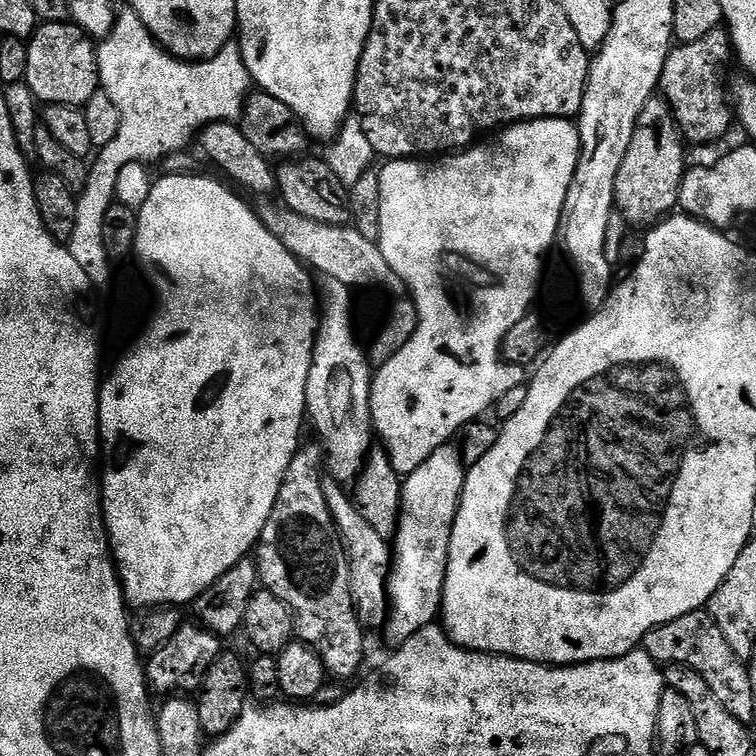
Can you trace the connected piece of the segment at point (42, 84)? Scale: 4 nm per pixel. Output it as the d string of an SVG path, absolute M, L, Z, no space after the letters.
M74 22L59 24L41 23L27 41L28 57L26 58L26 74L23 82L28 84L35 98L41 105L61 104L71 108L80 108L95 92L101 91L100 67L98 66L98 44L84 29Z

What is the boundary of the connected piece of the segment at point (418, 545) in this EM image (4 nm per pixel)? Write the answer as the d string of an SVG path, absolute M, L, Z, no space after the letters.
M445 446L434 450L418 470L414 470L403 481L404 493L400 507L400 525L396 527L394 541L394 559L392 570L388 573L388 602L386 623L382 632L392 646L405 644L422 626L433 623L441 615L444 599L444 575L448 565L448 547L452 537L452 527L456 521L456 512L460 508L460 496L464 493L466 465L459 447Z

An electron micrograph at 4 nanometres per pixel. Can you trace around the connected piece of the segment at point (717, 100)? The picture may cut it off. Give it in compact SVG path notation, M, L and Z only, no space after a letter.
M718 27L710 30L706 38L698 38L698 42L677 43L666 58L666 66L662 66L659 95L670 106L681 137L689 145L712 144L734 128L733 105L725 81L720 81L720 64L733 56L731 35Z

